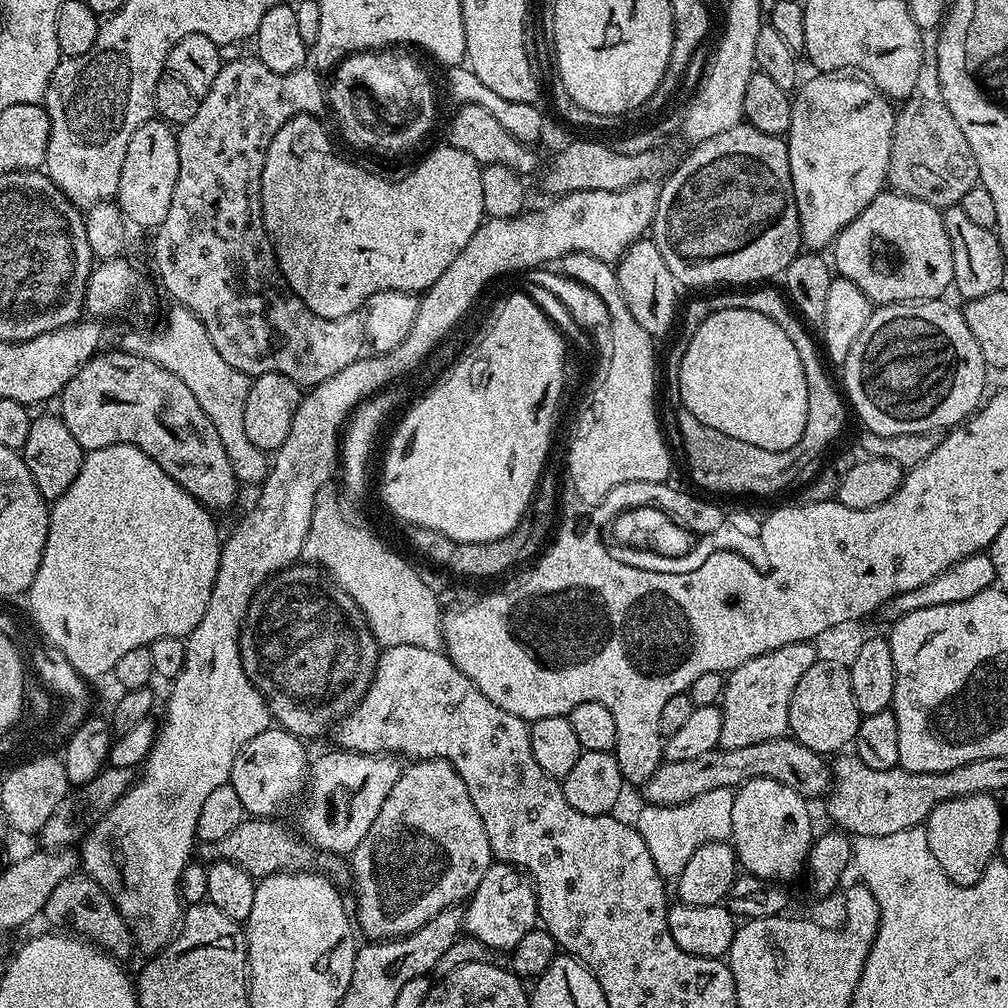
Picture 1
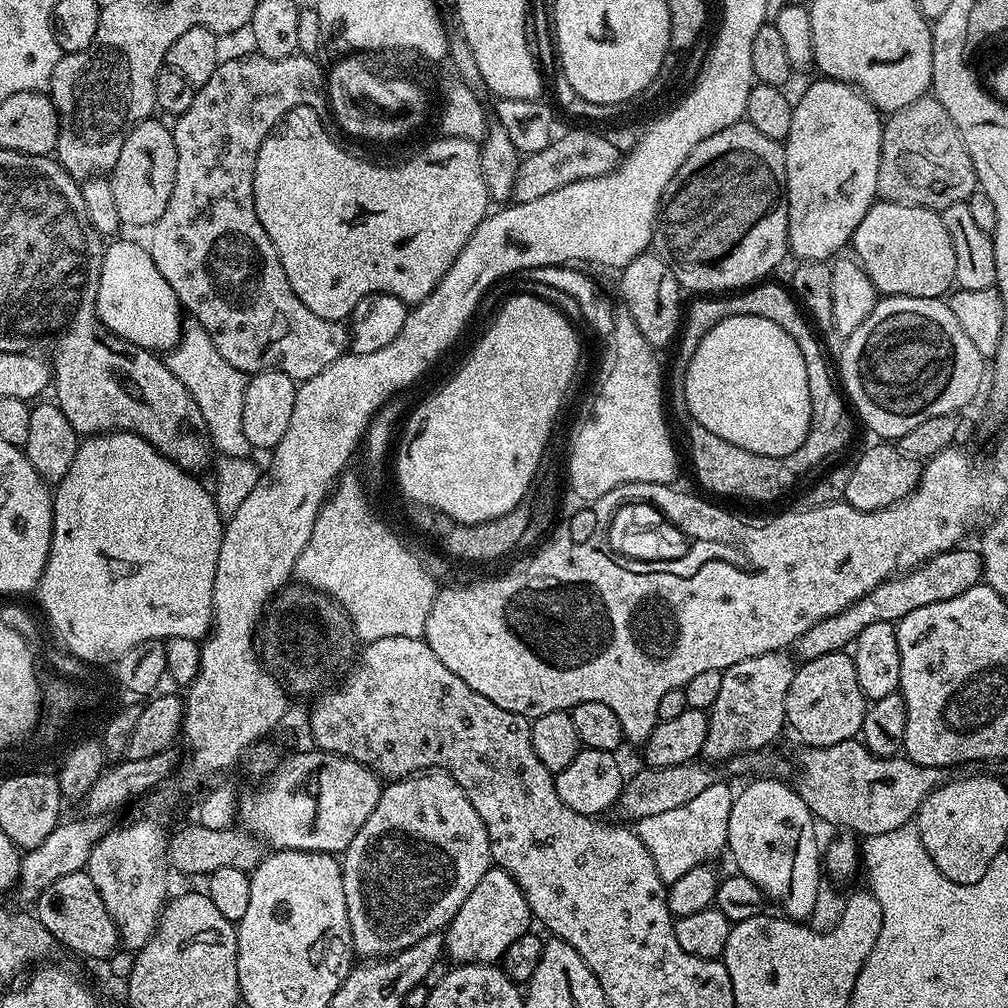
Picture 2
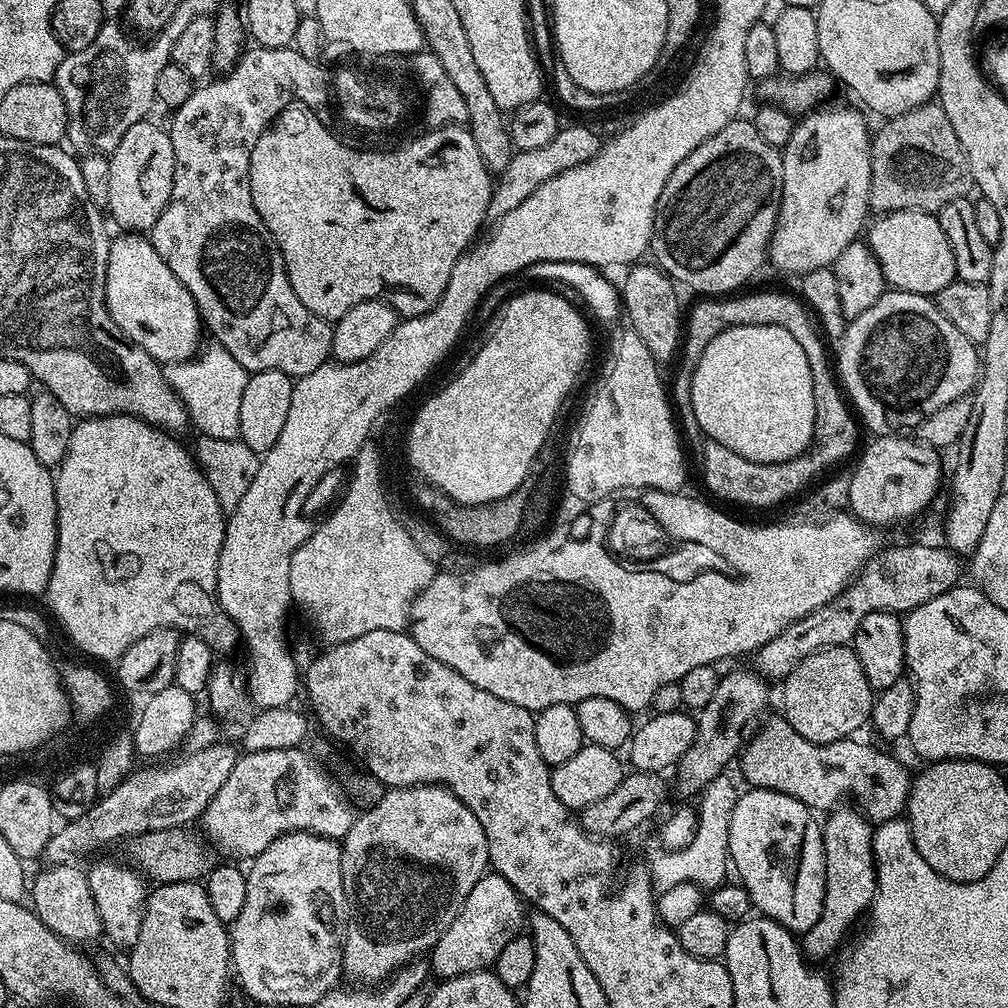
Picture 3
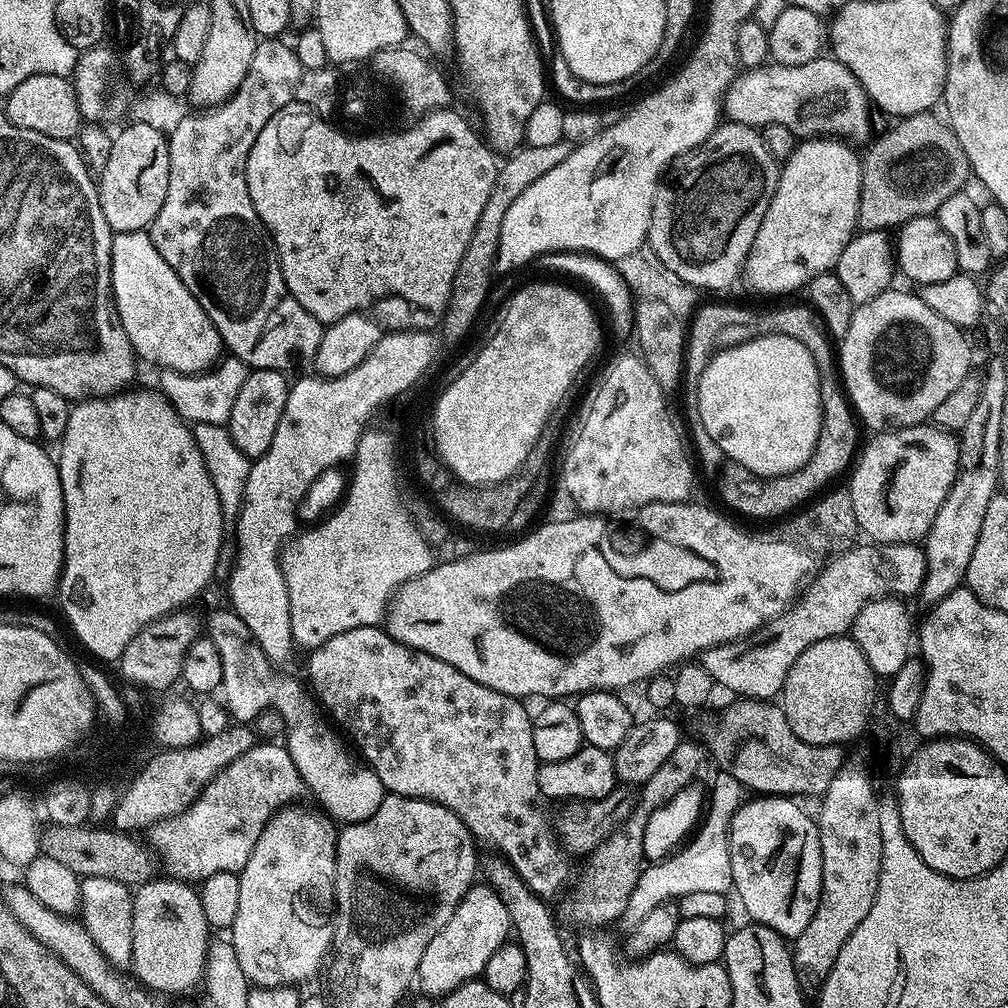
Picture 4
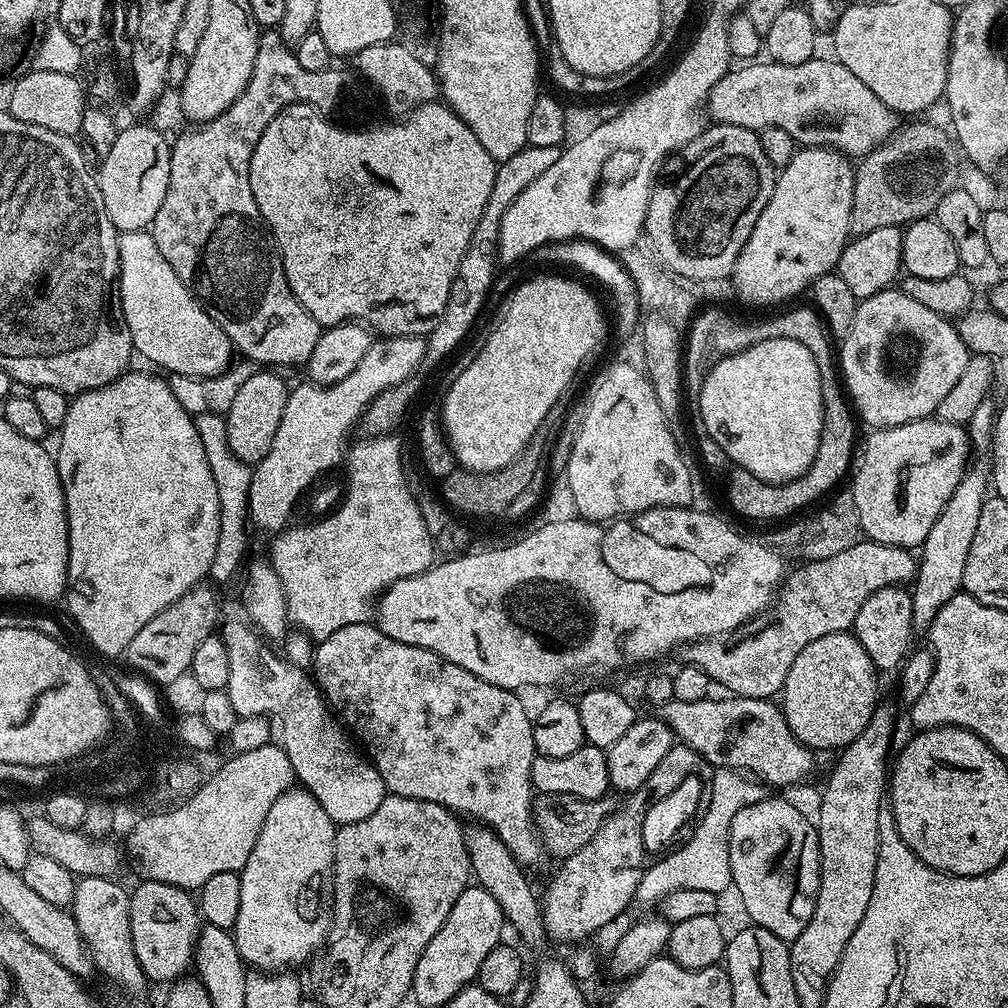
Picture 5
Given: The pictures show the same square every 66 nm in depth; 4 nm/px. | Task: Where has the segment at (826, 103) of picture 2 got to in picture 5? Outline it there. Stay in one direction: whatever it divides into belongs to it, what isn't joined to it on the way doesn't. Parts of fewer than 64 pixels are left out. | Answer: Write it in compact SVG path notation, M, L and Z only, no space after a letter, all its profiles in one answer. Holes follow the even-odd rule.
M804 146L797 150L788 165L779 169L774 194L770 194L766 210L758 214L758 222L754 222L754 230L750 230L750 238L732 267L730 279L735 295L752 304L776 304L798 295L803 288L805 291L819 276L833 271L852 232L850 210L854 206L855 181L853 161L835 148Z

